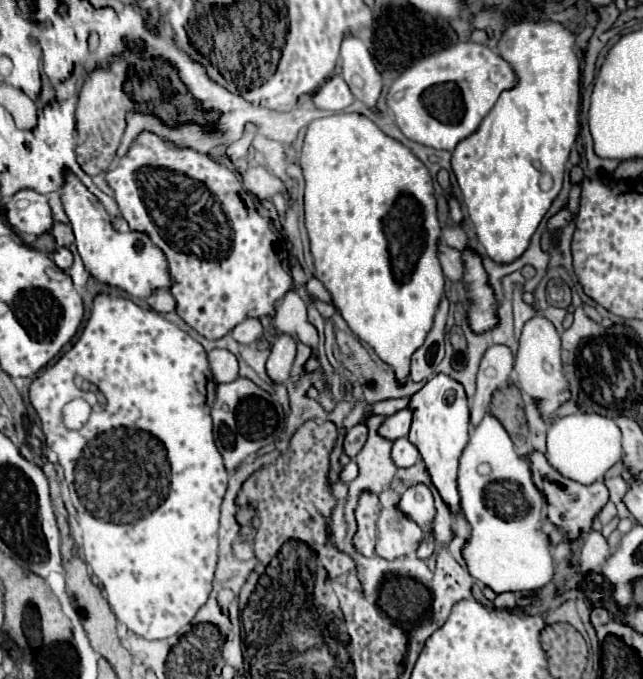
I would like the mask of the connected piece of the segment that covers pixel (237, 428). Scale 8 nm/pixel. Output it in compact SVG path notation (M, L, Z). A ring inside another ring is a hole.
M238 377L232 383L222 383L216 389L216 401L212 405L214 419L214 439L220 455L224 457L226 469L238 467L250 453L272 445L278 437L278 431L284 431L284 415L276 409L270 393L250 383L250 379ZM266 419L266 429L264 429Z

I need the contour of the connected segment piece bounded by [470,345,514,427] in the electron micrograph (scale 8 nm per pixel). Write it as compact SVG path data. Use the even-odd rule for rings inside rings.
M494 345L484 353L478 369L478 389L470 409L472 427L476 427L482 421L484 413L488 411L492 393L500 387L500 383L508 381L508 377L512 375L512 367L514 367L514 355L508 347Z

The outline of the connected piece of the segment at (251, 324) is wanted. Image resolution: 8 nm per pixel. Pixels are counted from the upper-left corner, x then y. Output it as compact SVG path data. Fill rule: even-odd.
M246 319L238 327L234 327L232 337L240 345L254 345L254 343L258 343L262 339L262 325L260 325L258 319Z

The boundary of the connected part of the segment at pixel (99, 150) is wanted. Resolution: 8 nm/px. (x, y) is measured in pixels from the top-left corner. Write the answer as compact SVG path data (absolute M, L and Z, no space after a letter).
M122 55L112 61L110 69L92 71L82 87L78 109L76 109L76 129L78 129L76 155L78 155L78 165L90 177L106 173L108 167L112 165L116 157L116 149L122 139L122 131L126 127L124 121L126 111L130 111L130 107L134 105L134 101L124 91L126 71L128 71L128 63Z

